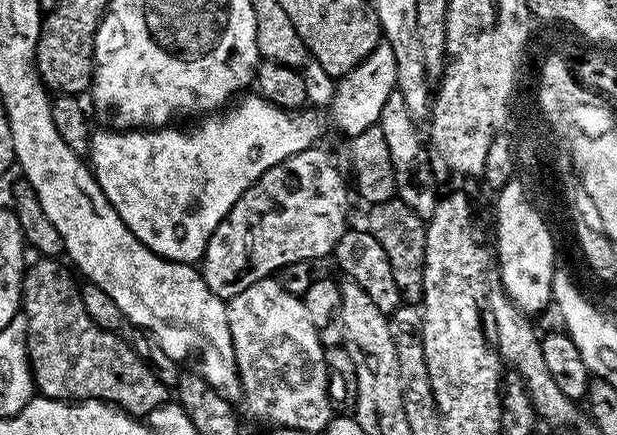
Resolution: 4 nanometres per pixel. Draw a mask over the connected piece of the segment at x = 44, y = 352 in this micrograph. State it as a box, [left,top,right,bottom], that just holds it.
[21,258,168,418]

